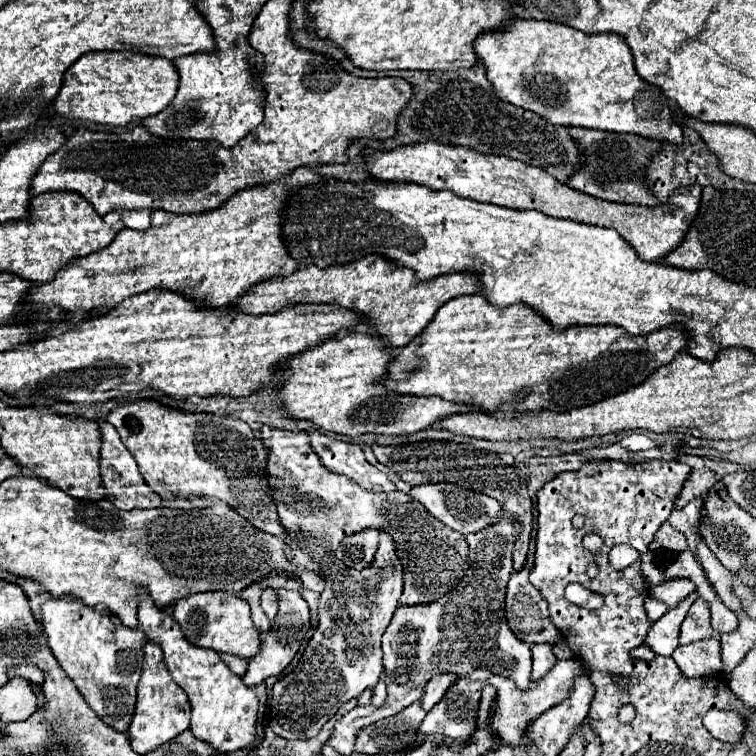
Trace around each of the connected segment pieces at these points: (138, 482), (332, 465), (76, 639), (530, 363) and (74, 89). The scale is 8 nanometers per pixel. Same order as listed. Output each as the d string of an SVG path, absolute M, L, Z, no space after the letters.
M101 420L101 434L103 434L103 446L101 446L101 478L103 478L103 486L109 494L109 502L115 504L115 508L119 510L145 510L145 508L159 508L161 506L161 498L159 494L151 492L149 486L145 484L135 458L131 456L131 452L125 448L125 444L121 442L117 430L107 422Z
M309 432L309 436L311 436L313 450L331 472L351 478L365 490L373 490L373 492L395 490L395 484L365 460L361 446L349 442L337 442L321 432Z
M51 598L43 604L43 628L59 666L73 680L95 714L117 732L127 732L135 714L137 682L143 664L145 634L127 628L104 605L85 606L77 598Z
M469 294L445 302L427 328L391 358L387 376L381 382L389 392L401 396L439 396L455 404L473 406L477 412L495 414L497 418L519 418L525 412L567 412L615 396L643 382L653 370L669 364L685 348L687 332L683 328L677 330L677 326L647 336L627 336L619 326L571 326L555 332L529 306L497 308L487 306L481 294Z
M89 52L65 72L53 108L65 118L125 126L137 118L141 120L165 110L175 92L177 70L167 58L147 58L145 54L133 52Z

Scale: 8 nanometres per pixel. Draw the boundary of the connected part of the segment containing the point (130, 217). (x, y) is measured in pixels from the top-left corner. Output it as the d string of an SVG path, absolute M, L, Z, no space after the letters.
M133 210L111 212L111 214L105 216L105 220L107 220L109 224L113 224L115 220L121 220L121 222L123 222L127 228L131 228L131 230L145 230L145 228L149 226L151 212L147 212L147 210L137 210L137 212L133 212Z

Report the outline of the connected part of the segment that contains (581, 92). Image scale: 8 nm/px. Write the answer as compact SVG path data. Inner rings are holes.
M515 20L503 30L483 32L477 36L475 54L485 66L485 76L493 86L493 92L513 106L531 110L547 118L555 126L581 126L609 132L643 134L655 140L681 142L681 126L673 120L667 96L639 78L633 68L633 54L623 36L603 32L585 34L571 26L539 20Z

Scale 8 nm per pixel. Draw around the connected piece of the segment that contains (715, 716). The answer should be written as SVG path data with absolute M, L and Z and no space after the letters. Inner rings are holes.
M710 710L702 722L717 740L729 742L729 744L739 742L745 729L745 719L732 711Z

